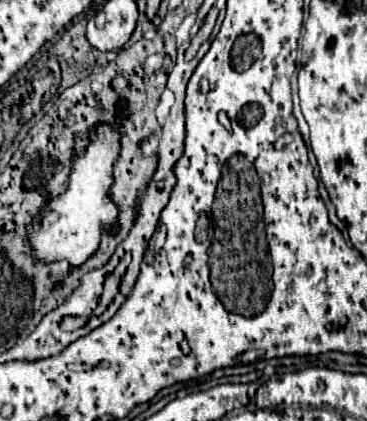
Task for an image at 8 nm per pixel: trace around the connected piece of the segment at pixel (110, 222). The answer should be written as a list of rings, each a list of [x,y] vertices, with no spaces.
[[[120,99],[116,103],[116,119],[114,123],[98,123],[92,131],[90,131],[90,141],[88,145],[84,147],[84,153],[76,153],[72,157],[72,169],[70,169],[70,175],[68,175],[68,187],[64,193],[56,195],[54,199],[48,199],[46,205],[42,205],[40,209],[40,217],[36,223],[32,225],[26,225],[26,235],[28,235],[28,243],[30,243],[30,255],[34,261],[40,261],[40,263],[56,263],[56,261],[62,261],[66,259],[68,265],[70,265],[70,273],[80,267],[82,263],[86,263],[100,247],[100,241],[102,241],[102,233],[108,231],[110,235],[116,233],[118,229],[118,215],[120,215],[120,209],[118,205],[110,199],[110,187],[114,185],[114,165],[120,157],[120,139],[122,139],[122,133],[120,133],[120,127],[128,121],[128,113],[126,113],[126,101]]]

